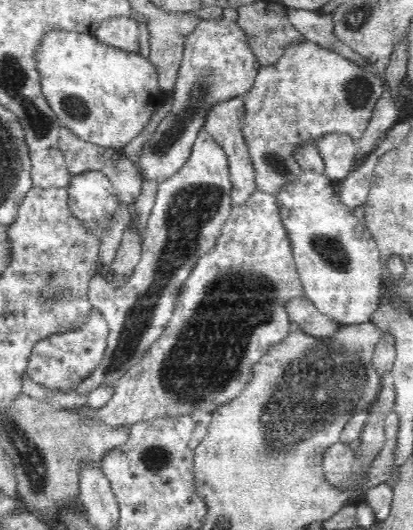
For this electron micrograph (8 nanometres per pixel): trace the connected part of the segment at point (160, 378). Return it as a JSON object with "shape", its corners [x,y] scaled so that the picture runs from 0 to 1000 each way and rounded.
{"shape":[[[617,358],[598,381],[562,389],[521,470],[472,498],[462,519],[443,532],[424,587],[395,623],[395,634],[356,660],[339,687],[281,717],[269,755],[237,772],[206,762],[169,774],[278,808],[315,808],[327,796],[375,789],[433,789],[448,781],[475,785],[479,774],[516,781],[530,766],[569,755],[593,736],[613,713],[613,691],[656,653],[685,645],[685,638],[709,623],[695,574],[712,560],[741,557],[714,504],[705,453],[676,404],[668,368]]]}

